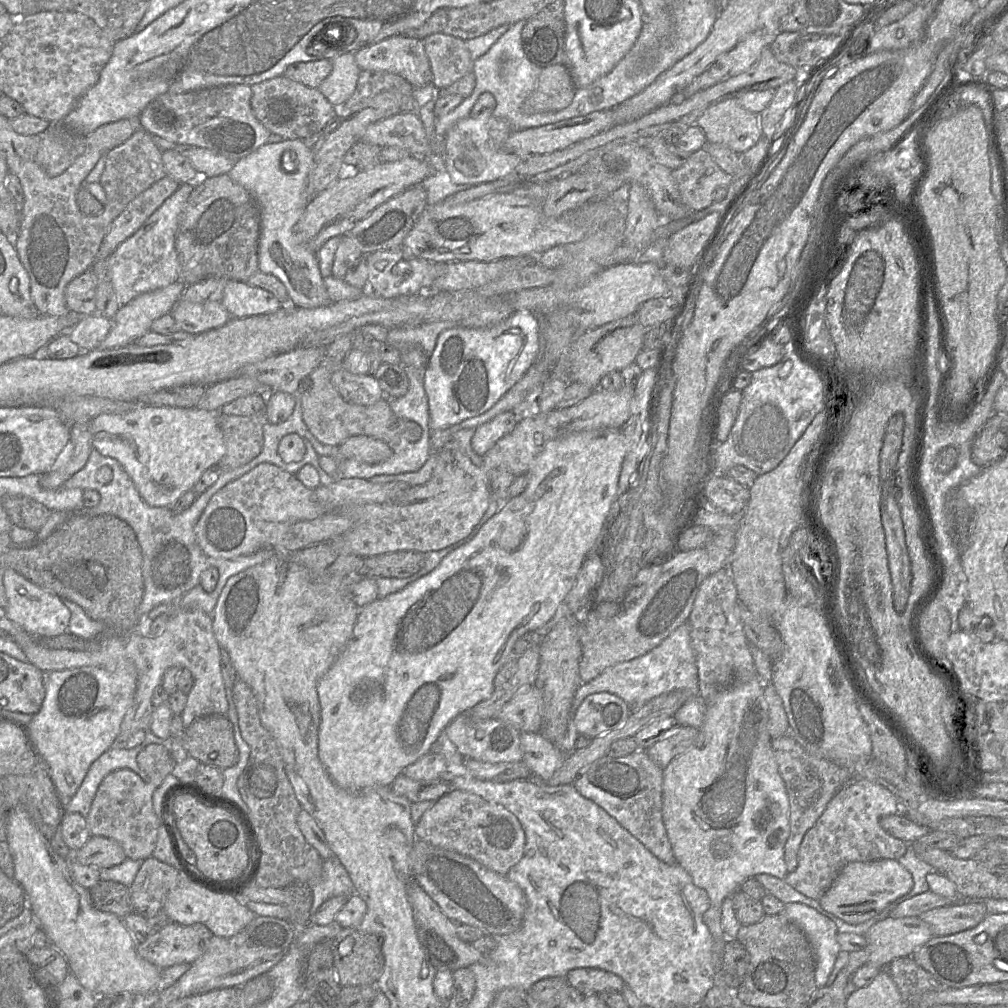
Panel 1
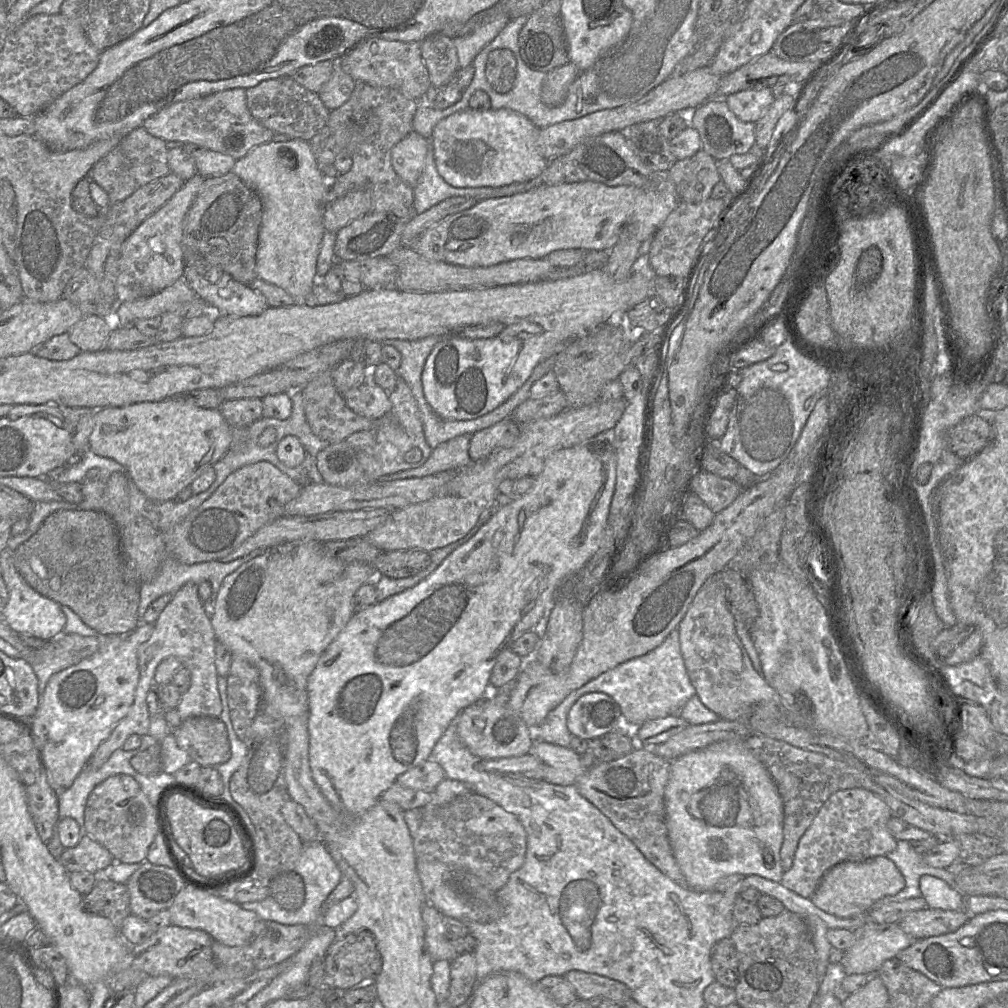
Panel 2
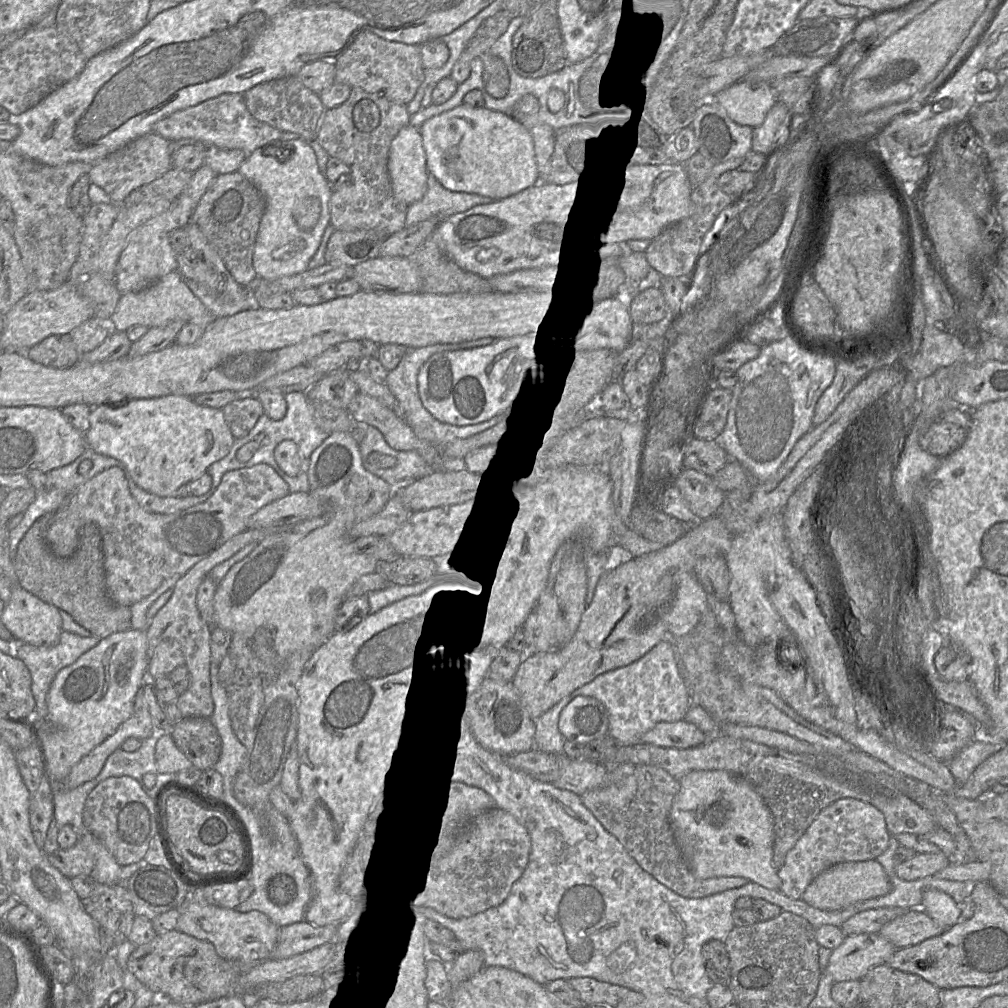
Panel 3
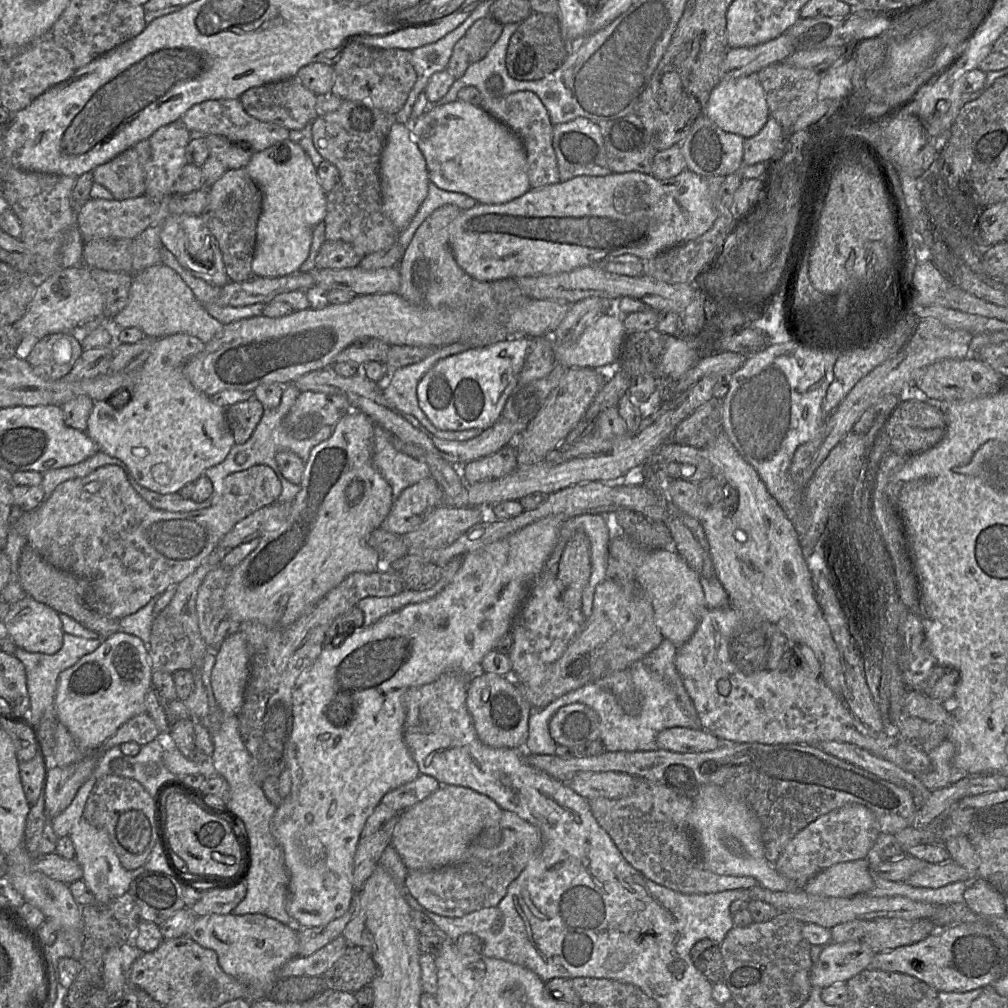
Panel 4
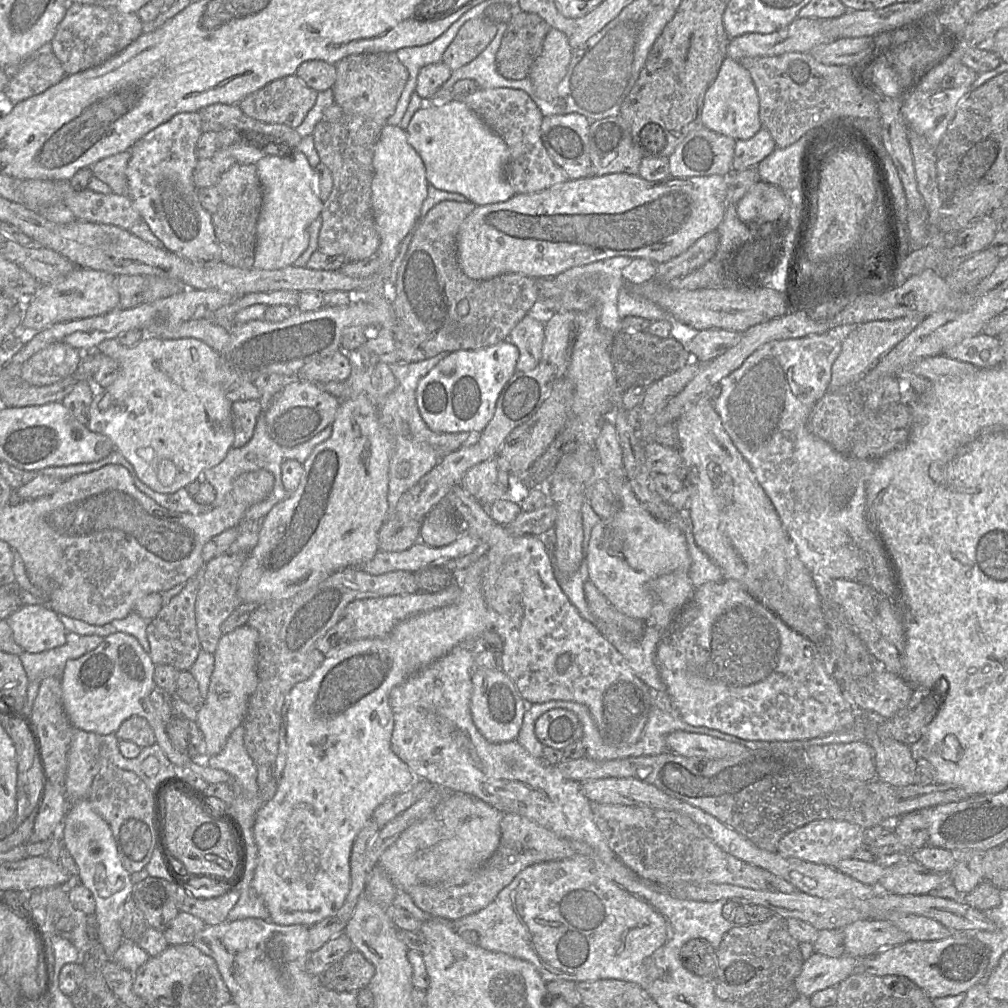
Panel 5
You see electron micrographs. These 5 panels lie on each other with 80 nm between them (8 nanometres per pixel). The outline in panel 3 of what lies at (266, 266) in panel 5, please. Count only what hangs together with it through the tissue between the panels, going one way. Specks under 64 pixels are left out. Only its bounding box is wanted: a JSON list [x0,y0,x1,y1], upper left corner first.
[238,137,332,280]

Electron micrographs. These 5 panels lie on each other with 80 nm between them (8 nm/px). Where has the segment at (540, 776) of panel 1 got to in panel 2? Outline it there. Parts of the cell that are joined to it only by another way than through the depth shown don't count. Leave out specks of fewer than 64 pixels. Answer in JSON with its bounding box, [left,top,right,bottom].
[529,739,585,785]

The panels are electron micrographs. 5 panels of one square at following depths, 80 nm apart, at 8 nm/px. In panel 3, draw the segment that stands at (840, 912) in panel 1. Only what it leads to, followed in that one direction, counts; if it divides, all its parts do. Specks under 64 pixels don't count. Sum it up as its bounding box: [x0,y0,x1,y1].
[802,859,892,911]

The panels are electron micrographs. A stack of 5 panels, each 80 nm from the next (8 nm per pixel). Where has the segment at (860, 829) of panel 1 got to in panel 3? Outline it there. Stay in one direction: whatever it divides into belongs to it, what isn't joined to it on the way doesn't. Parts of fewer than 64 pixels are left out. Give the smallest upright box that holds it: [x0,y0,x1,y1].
[778,798,890,899]

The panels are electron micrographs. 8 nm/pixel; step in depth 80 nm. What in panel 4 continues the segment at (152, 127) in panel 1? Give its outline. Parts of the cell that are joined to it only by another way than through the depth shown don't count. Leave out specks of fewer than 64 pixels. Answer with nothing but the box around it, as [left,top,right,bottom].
[180,99,290,153]

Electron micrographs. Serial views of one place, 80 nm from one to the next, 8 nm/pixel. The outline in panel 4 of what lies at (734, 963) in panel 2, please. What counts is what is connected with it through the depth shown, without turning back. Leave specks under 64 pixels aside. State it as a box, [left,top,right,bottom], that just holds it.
[690,939,724,984]

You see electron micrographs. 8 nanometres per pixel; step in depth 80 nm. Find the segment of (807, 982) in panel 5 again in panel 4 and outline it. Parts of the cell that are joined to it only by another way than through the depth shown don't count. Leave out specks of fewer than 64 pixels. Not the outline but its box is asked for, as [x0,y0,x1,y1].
[810,940,875,988]

